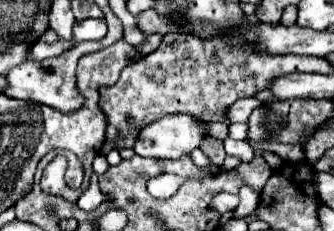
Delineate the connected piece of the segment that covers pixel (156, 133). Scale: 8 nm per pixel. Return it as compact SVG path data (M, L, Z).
M182 114L162 116L148 126L136 138L134 152L146 158L178 160L198 148L198 140L206 136L204 128L198 128L196 120Z

